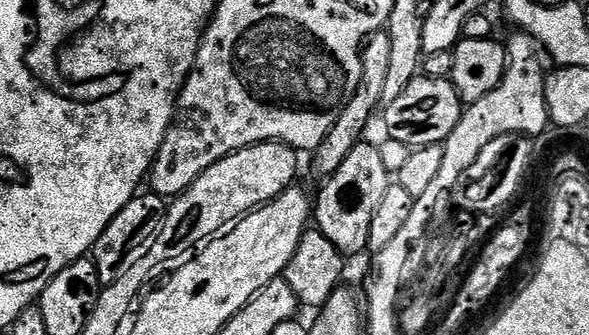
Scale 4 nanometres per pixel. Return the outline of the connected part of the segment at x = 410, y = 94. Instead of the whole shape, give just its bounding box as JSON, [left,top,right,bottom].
[383,75,461,149]

